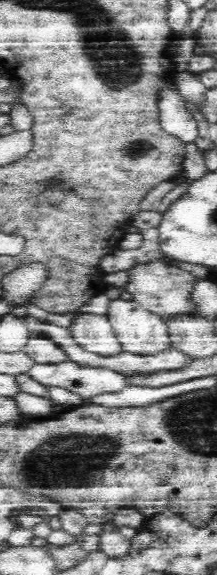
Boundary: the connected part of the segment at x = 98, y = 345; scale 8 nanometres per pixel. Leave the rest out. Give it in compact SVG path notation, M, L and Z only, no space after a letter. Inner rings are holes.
M82 316L69 328L73 339L84 349L104 356L116 356L123 352L116 331L107 316Z

